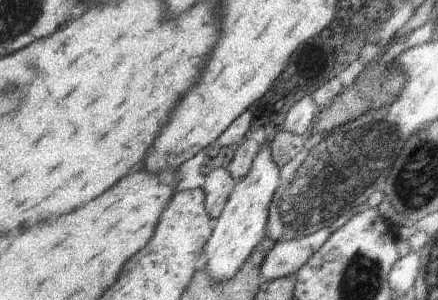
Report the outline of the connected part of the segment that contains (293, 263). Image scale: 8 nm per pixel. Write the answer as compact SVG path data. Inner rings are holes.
M323 227L306 237L276 242L262 260L262 278L270 281L295 274L326 243L330 234L329 228Z

